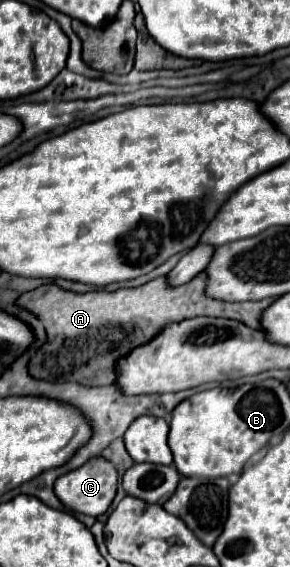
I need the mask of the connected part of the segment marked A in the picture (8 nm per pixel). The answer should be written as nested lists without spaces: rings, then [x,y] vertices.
[[[196,275],[192,281],[180,287],[166,287],[162,277],[148,281],[136,289],[120,289],[114,293],[68,293],[56,285],[42,285],[38,289],[22,293],[16,303],[34,313],[46,325],[48,341],[36,349],[30,357],[28,373],[34,379],[50,383],[84,383],[86,387],[112,385],[116,379],[114,363],[130,353],[142,341],[152,339],[166,323],[182,321],[188,317],[210,315],[236,319],[252,329],[260,329],[262,311],[274,301],[246,301],[246,303],[224,303],[204,295],[206,275]]]

